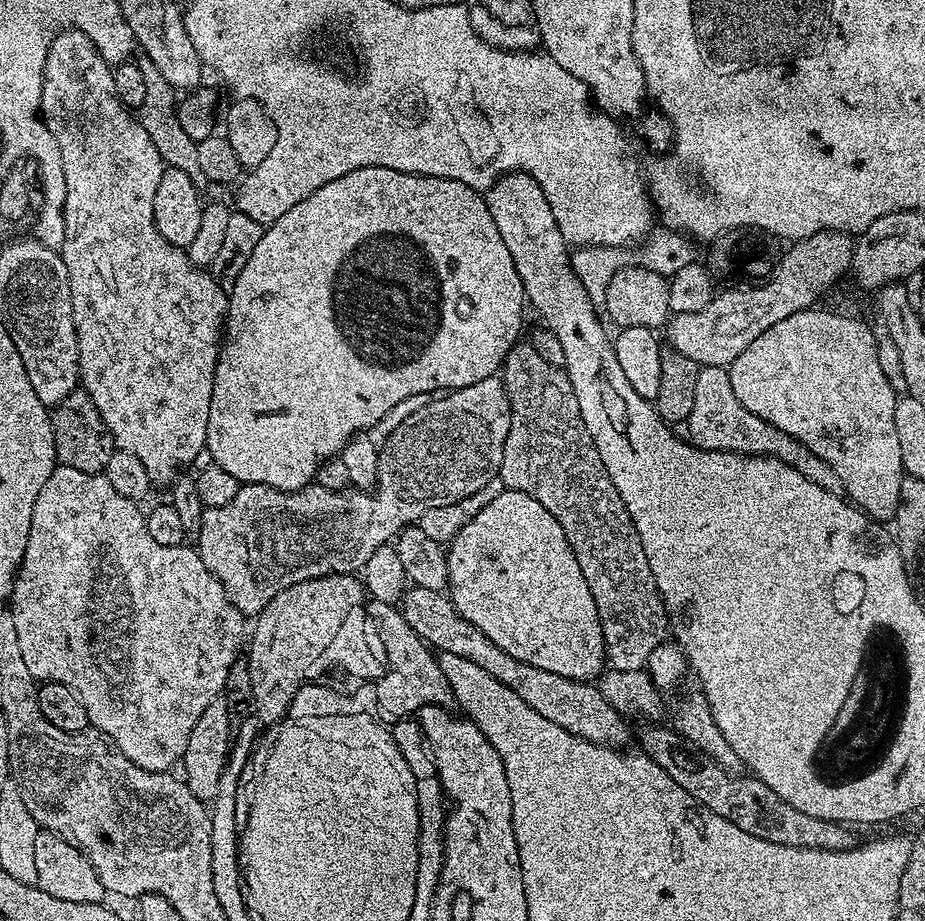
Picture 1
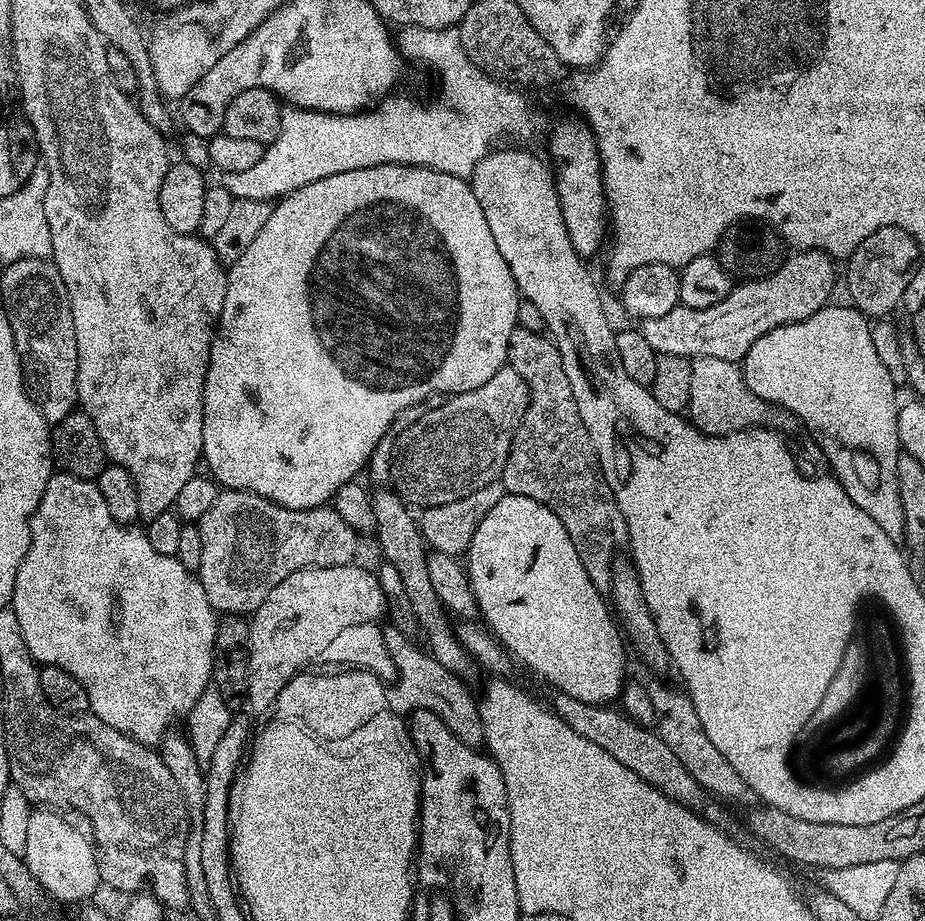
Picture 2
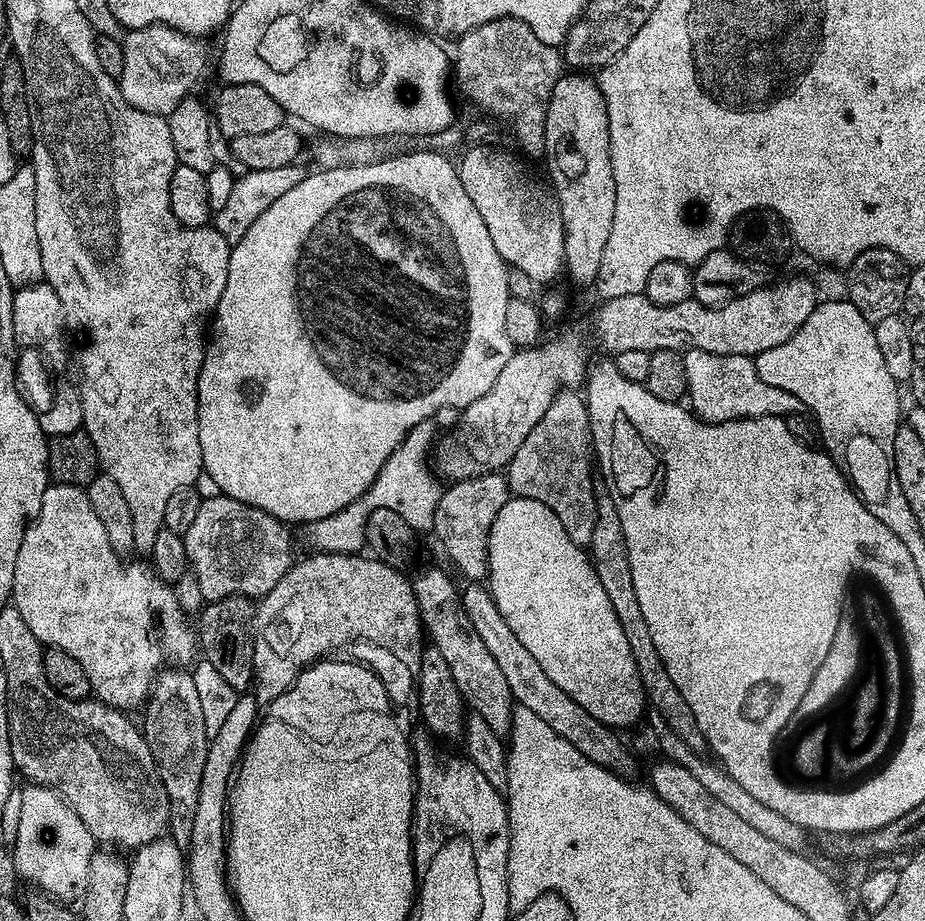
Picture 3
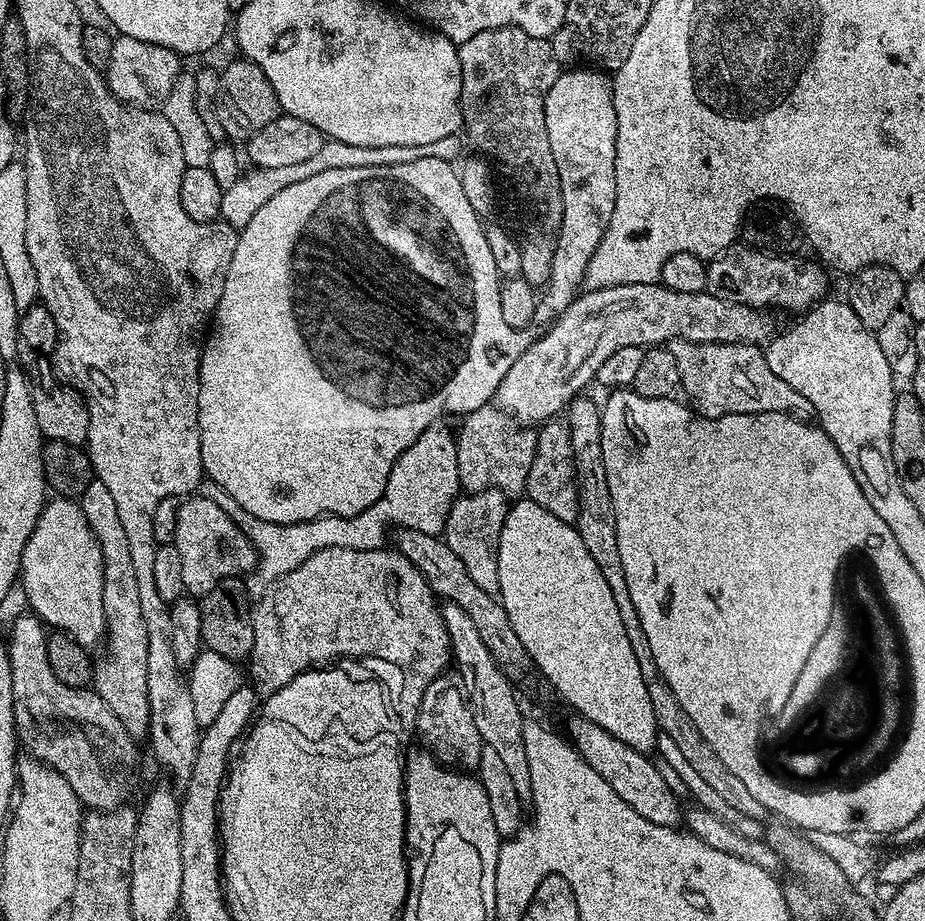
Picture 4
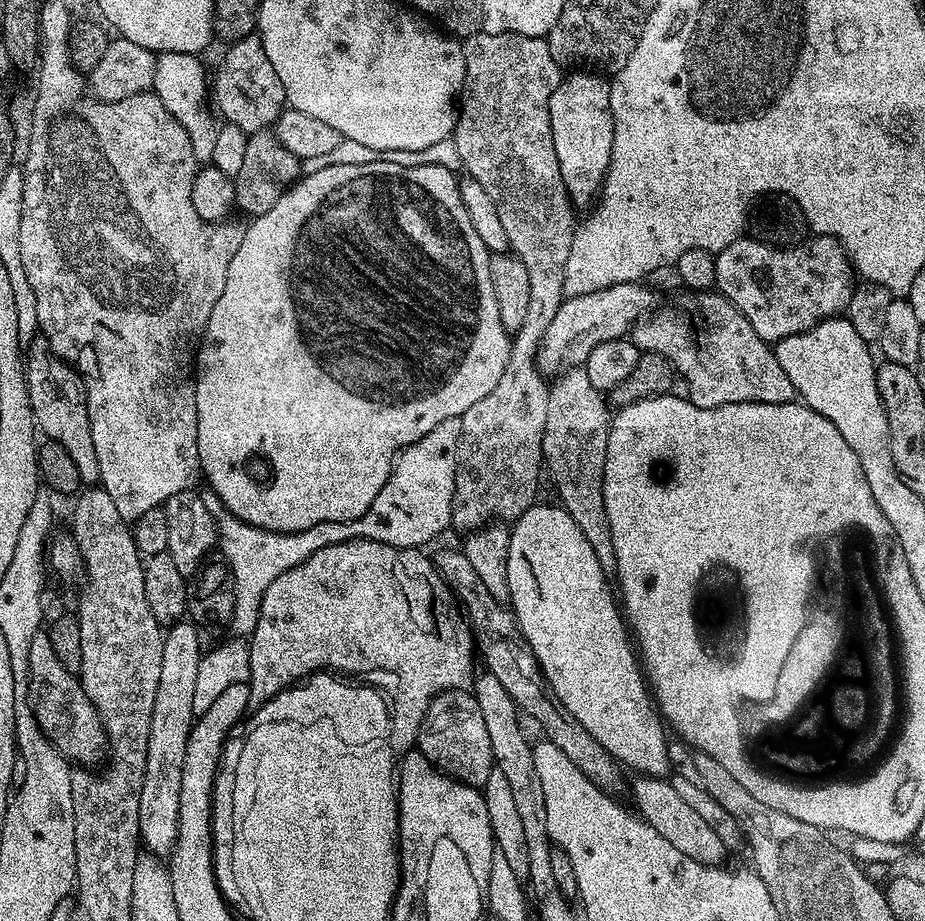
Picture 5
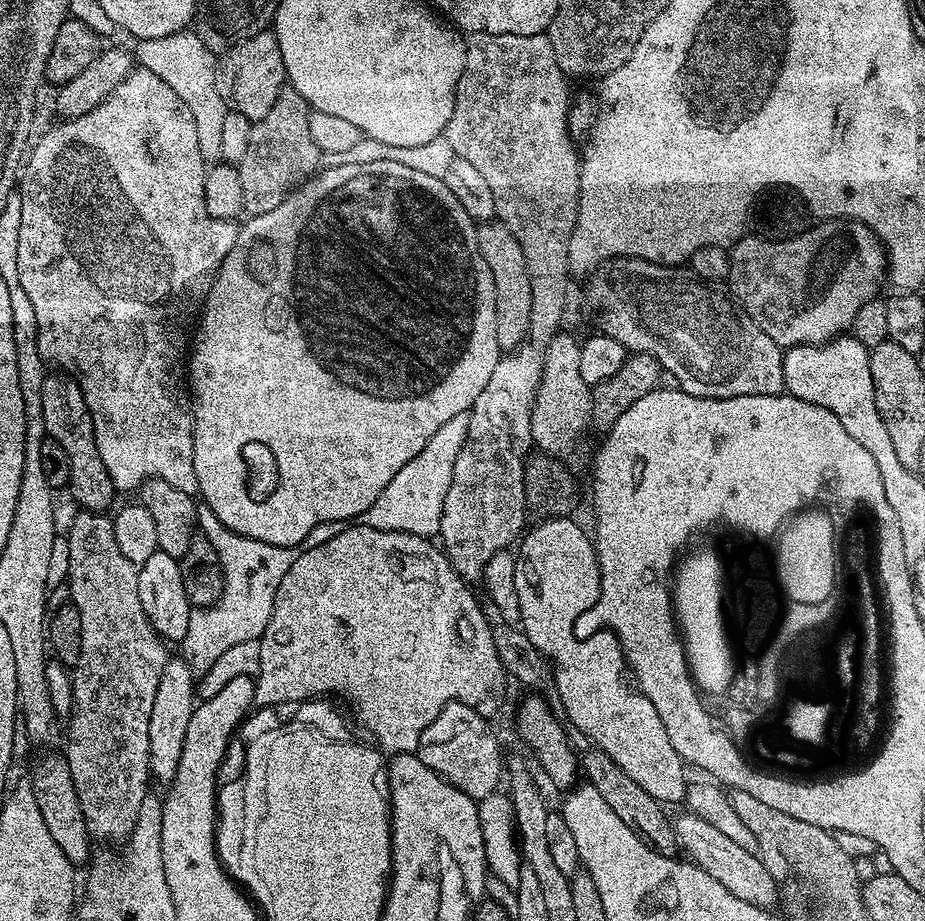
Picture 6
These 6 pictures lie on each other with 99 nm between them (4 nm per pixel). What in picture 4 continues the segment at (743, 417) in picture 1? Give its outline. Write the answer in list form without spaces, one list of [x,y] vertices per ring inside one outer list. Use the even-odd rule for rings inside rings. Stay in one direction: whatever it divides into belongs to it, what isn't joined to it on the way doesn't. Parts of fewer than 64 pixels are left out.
[[[677,338],[671,341],[670,347],[674,358],[678,358],[680,384],[690,394],[691,407],[701,416],[755,412],[786,412],[801,418],[813,415],[810,402],[806,402],[790,382],[782,382],[782,378],[766,366],[761,345],[695,344]]]

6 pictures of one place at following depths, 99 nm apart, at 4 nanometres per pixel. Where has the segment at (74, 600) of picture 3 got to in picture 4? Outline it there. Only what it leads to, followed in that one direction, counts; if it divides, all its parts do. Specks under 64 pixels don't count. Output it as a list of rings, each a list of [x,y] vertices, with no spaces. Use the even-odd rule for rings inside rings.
[[[52,498],[45,503],[22,550],[18,584],[26,594],[29,609],[49,629],[73,636],[89,650],[95,649],[95,644],[105,639],[102,606],[104,559],[75,499]]]

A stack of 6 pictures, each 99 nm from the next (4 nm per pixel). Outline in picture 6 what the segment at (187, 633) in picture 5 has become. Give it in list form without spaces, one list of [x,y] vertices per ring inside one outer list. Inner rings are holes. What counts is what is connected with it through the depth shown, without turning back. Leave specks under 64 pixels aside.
[[[182,658],[169,659],[168,665],[162,670],[162,678],[158,684],[158,694],[154,696],[154,707],[150,710],[150,776],[153,781],[156,780],[163,786],[171,786],[174,782],[174,774],[178,774],[178,761],[182,758],[182,742],[186,742],[186,729],[190,727],[190,718],[194,714],[198,703],[198,680],[194,675],[192,668]]]

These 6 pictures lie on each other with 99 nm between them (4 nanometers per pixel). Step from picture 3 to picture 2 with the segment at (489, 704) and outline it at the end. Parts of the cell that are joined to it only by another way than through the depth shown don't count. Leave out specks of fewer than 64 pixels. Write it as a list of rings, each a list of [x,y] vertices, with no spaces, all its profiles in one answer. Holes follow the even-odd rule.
[[[380,488],[377,492],[373,491],[370,496],[376,519],[374,539],[380,543],[383,559],[392,564],[402,576],[402,583],[406,588],[407,597],[413,604],[414,614],[417,615],[420,623],[422,640],[427,651],[439,664],[446,666],[446,670],[455,672],[461,678],[467,677],[467,672],[474,668],[474,661],[468,651],[458,642],[453,621],[448,621],[449,613],[438,598],[438,594],[434,594],[434,585],[430,582],[430,574],[426,570],[428,558],[424,535],[420,532],[417,517],[408,513],[411,512],[409,505],[405,504],[395,491],[385,488]]]

